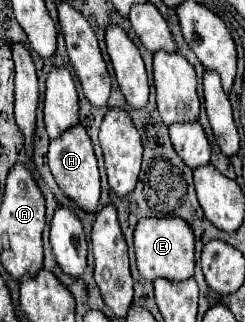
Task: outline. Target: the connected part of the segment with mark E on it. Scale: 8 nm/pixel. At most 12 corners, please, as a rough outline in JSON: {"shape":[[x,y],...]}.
{"shape":[[143,218],[137,270],[147,280],[193,276],[195,238],[185,220]]}

